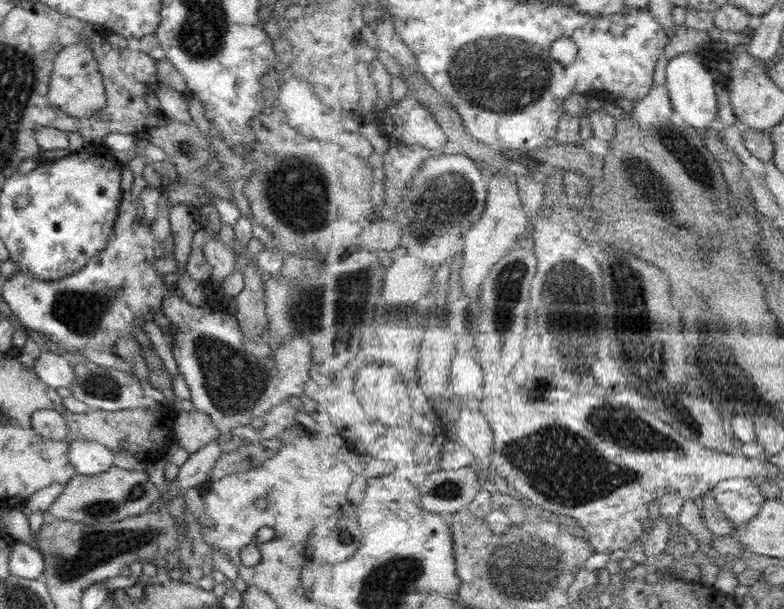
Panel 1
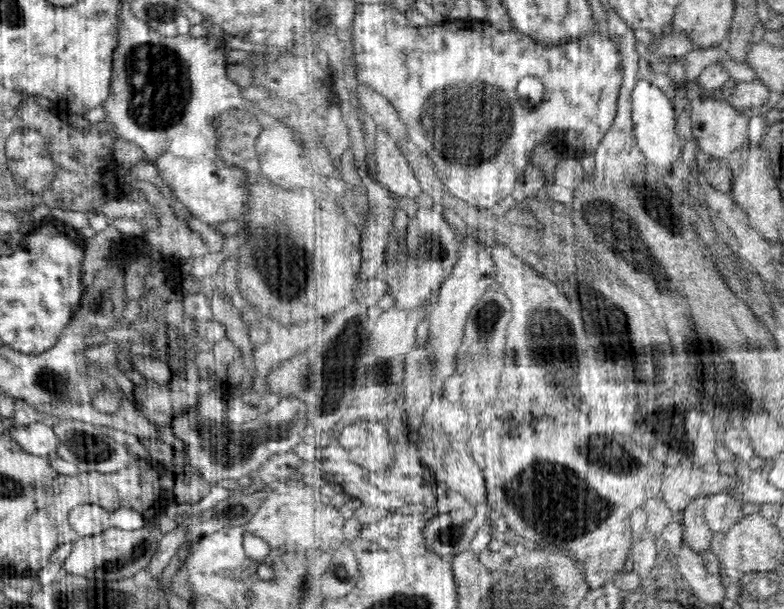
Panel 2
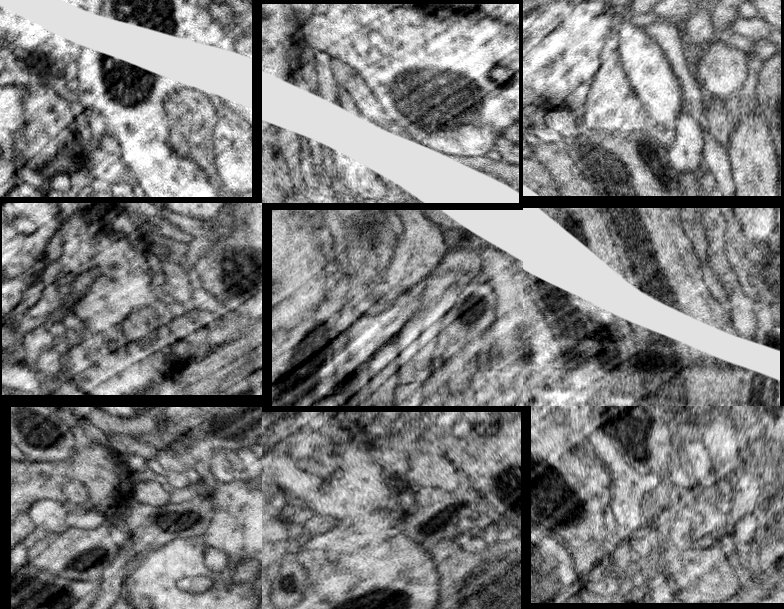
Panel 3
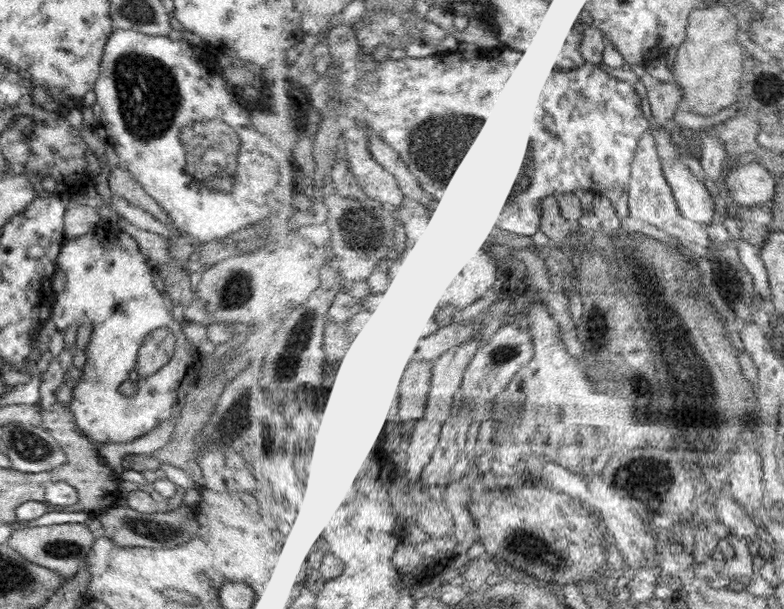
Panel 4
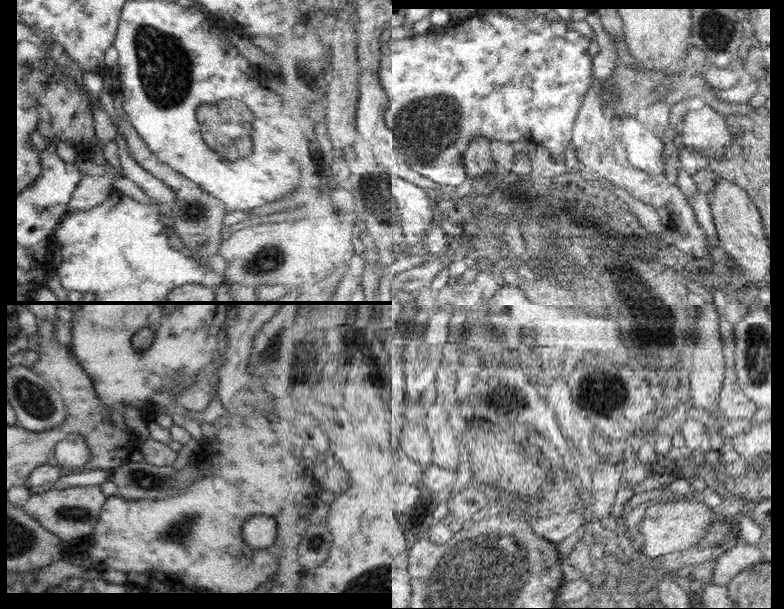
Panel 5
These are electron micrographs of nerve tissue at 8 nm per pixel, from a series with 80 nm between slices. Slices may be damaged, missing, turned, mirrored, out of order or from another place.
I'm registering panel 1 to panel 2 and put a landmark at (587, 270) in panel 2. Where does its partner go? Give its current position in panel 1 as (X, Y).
(620, 229)

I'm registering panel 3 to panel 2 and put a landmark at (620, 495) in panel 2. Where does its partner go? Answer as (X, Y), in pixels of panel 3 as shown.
(597, 497)

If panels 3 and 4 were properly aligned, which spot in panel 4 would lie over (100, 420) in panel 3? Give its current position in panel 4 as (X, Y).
(100, 442)

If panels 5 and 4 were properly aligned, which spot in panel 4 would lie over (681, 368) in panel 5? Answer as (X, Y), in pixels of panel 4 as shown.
(723, 452)

